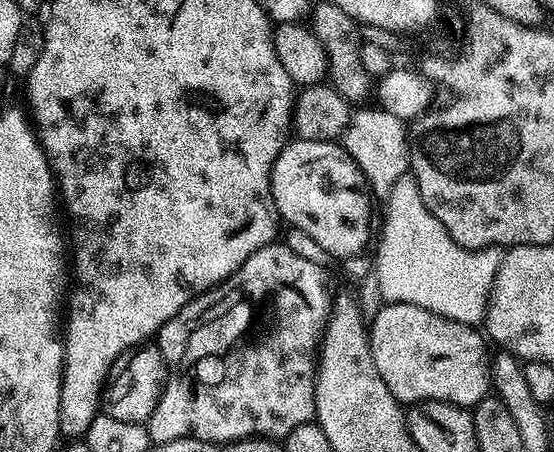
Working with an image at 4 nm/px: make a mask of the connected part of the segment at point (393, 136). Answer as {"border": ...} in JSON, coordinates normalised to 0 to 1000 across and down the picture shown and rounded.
{"border":[[[671,235],[637,246],[617,303],[617,321],[652,374],[662,414],[679,438],[684,436],[681,440],[693,442],[715,398],[738,378],[738,312],[731,272],[727,263],[700,250],[699,243]]]}

